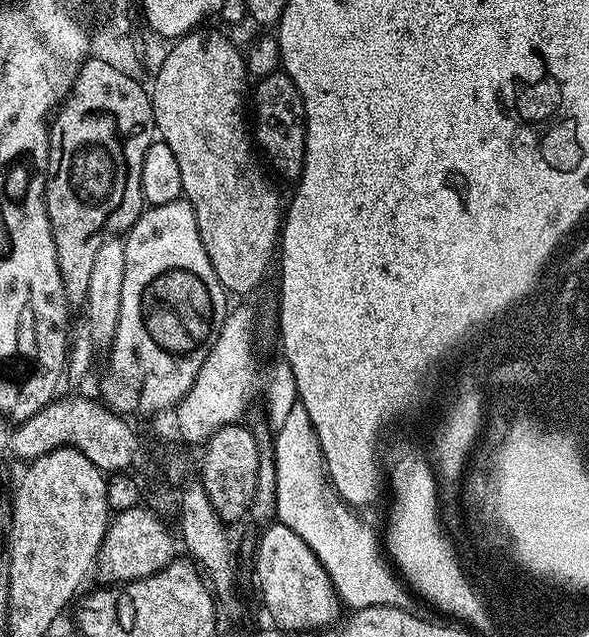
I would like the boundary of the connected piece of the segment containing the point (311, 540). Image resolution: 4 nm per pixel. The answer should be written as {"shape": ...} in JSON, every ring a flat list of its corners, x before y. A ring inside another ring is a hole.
{"shape":[[297,405,285,417,285,425,275,432,273,452,276,465,276,507,278,522,297,533,302,541,312,549,320,563,326,568,338,591,338,596,351,609,373,605,398,607,404,602,404,584,400,576,389,566,381,543,369,528,361,531,361,571,355,567,352,571,340,575,345,568,353,565,353,537,357,525,351,521,345,526,348,506,339,497,321,499,323,490,328,490,329,479,325,474,323,451,319,448,319,439,315,435,315,426,302,405],[387,565,389,568,387,568],[391,571,392,572,391,572]]}

